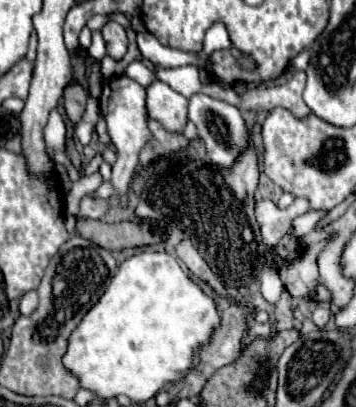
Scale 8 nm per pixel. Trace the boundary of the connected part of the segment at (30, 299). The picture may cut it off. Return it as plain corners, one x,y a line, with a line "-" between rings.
35,290
27,292
27,294
21,298
21,304
19,304
19,308
21,308
21,314
23,314
23,316
29,316
29,314
33,314
33,312
35,312
35,308
37,308
37,302
39,302
39,296
37,296
37,292
35,292

